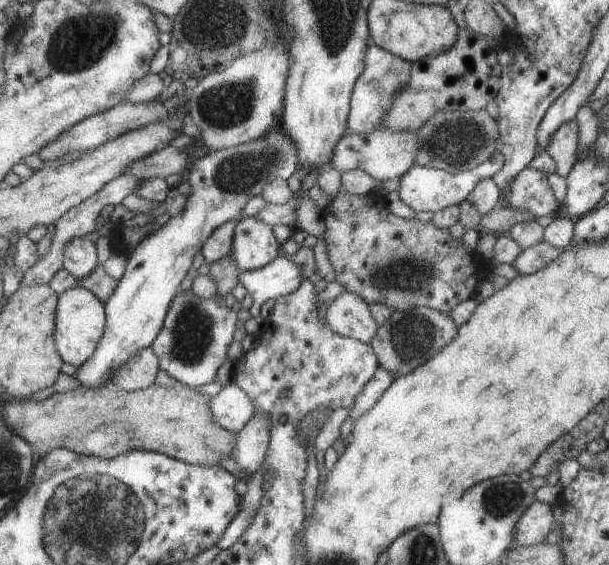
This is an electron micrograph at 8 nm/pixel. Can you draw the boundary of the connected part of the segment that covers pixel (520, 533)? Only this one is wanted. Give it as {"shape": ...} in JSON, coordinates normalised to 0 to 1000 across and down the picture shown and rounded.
{"shape":[[[877,885],[846,926],[842,956],[856,966],[892,961],[908,933],[905,894]]]}

